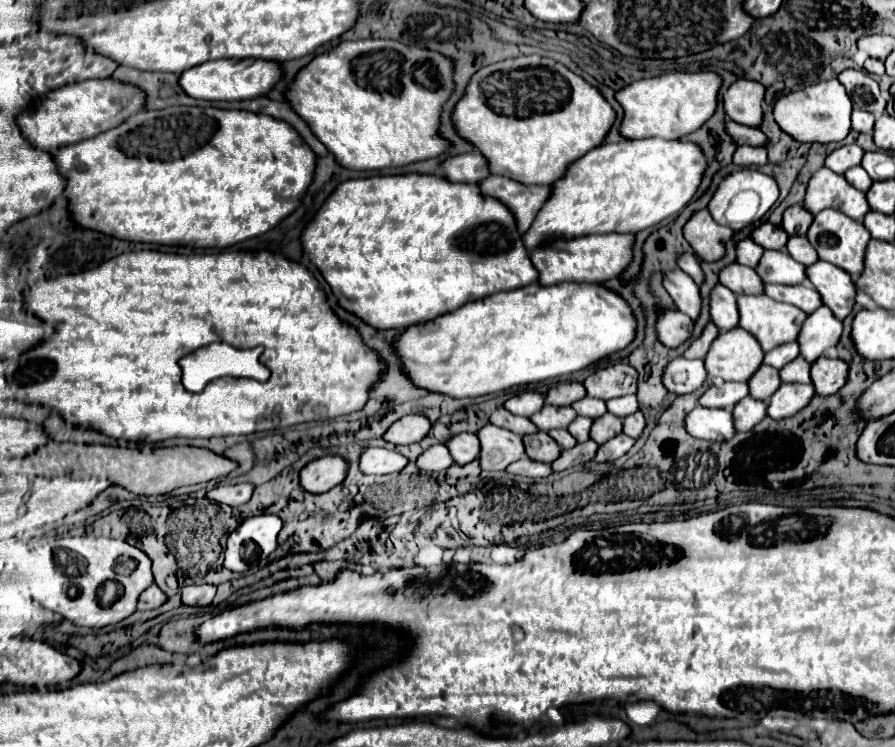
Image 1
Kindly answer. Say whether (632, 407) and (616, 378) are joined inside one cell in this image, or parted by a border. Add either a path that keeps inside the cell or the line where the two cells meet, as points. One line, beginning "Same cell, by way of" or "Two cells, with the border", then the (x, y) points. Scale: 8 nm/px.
Two cells, with the border (606, 402), (610, 399), (615, 399), (616, 397), (623, 397), (631, 394), (636, 394)

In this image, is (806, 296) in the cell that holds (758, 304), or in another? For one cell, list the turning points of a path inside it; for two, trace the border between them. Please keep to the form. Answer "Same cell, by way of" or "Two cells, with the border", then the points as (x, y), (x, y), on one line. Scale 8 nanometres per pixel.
Two cells, with the border (764, 294), (776, 301), (798, 307), (798, 309), (807, 314)

